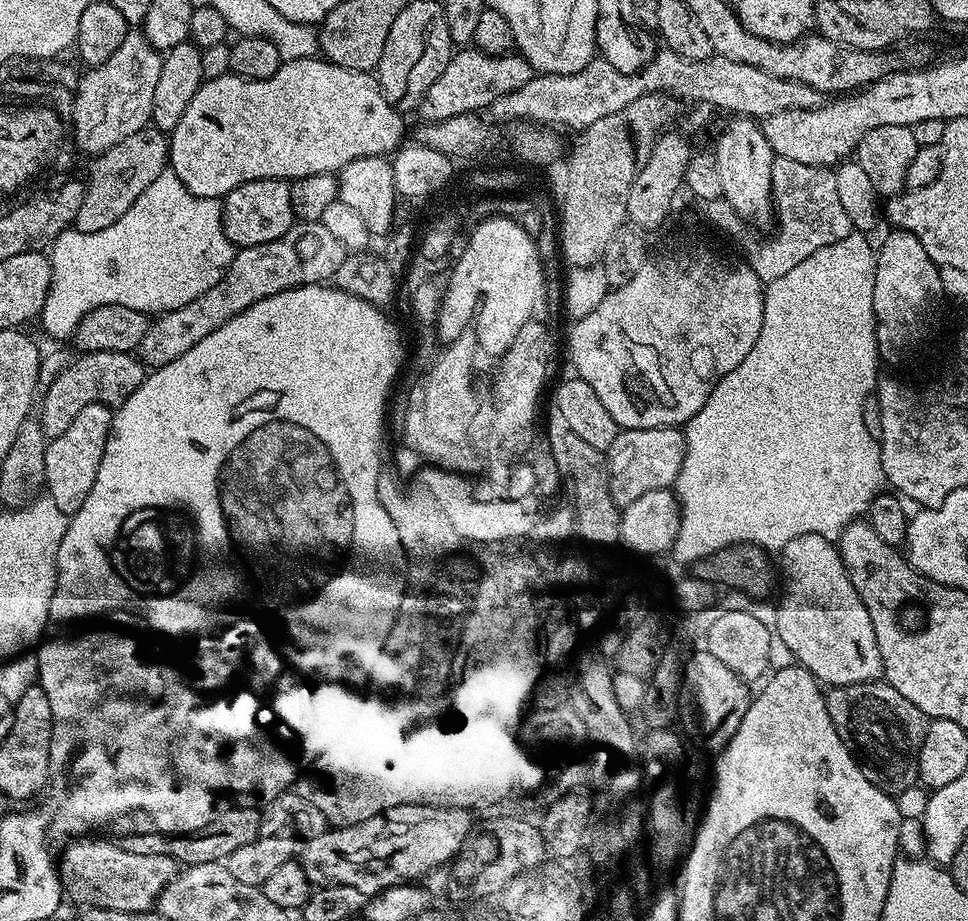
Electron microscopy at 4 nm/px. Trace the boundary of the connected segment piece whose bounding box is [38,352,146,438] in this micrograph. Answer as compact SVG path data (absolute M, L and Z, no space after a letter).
M85 352L77 355L43 389L38 400L38 419L45 437L51 438L64 433L74 418L86 406L106 404L119 406L142 386L146 375L145 365L130 352Z

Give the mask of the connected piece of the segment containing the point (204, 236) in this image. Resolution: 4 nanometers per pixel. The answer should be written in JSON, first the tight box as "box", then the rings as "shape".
{"box":[38,170,237,342],"shape":[[[166,170],[142,190],[138,202],[134,202],[114,226],[93,232],[69,230],[52,241],[52,281],[38,324],[54,339],[60,340],[56,342],[64,342],[67,336],[69,339],[75,333],[84,315],[98,306],[130,306],[130,310],[145,314],[173,312],[178,306],[186,306],[186,302],[194,302],[194,298],[210,290],[212,284],[217,284],[228,273],[236,254],[237,249],[230,238],[226,238],[222,226],[221,201],[190,194],[179,178],[171,170]]]}

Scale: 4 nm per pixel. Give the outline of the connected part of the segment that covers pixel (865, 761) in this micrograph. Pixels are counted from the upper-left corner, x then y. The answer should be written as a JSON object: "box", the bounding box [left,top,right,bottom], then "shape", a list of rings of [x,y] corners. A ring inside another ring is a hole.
{"box":[826,680,929,798],"shape":[[[871,680],[861,684],[841,684],[827,689],[826,699],[830,718],[842,738],[842,742],[848,745],[855,753],[856,762],[859,764],[862,774],[878,786],[878,790],[888,793],[895,798],[902,790],[909,788],[918,780],[918,753],[922,750],[922,738],[926,738],[929,717],[924,715],[910,698],[902,698],[894,686],[880,680]]]}

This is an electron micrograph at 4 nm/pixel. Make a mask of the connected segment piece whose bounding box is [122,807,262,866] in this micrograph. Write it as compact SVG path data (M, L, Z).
M228 808L217 811L215 818L206 826L202 826L196 832L182 832L179 834L157 834L147 832L144 836L123 837L123 847L130 852L157 852L176 860L180 866L202 866L202 862L223 862L239 850L241 846L247 846L261 836L260 817L261 809L257 808Z

